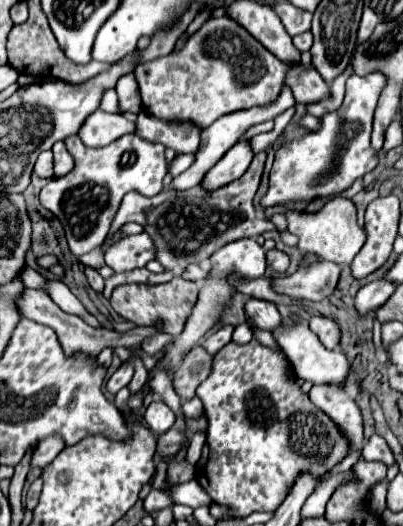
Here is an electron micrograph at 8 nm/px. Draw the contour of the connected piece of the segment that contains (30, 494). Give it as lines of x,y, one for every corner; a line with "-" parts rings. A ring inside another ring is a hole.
37,478
37,480
33,482
33,486
29,486
29,490
27,490
27,500
25,500
27,510
33,510
33,508
37,506
37,502
39,502
39,494
41,494
41,486
43,486
41,478

